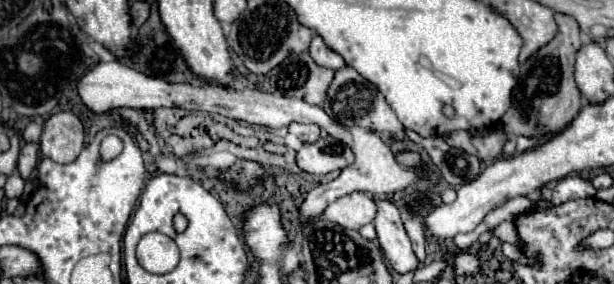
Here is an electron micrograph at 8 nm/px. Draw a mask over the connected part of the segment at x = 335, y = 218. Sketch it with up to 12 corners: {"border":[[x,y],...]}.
{"border":[[350,193],[326,207],[326,217],[346,229],[374,221],[376,203]]}

